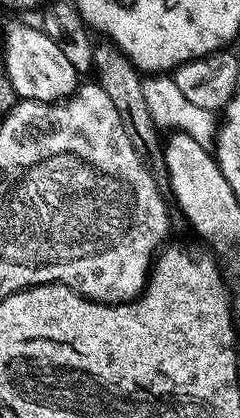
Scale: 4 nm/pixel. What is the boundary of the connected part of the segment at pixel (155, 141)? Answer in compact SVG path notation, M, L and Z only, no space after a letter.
M108 40L98 41L92 52L93 72L96 83L99 83L105 94L112 99L113 106L121 114L122 124L127 128L131 143L144 163L150 170L150 176L155 180L160 191L168 191L168 168L165 166L161 136L159 130L152 122L145 101L143 78L139 70L135 68L130 59L114 43Z

